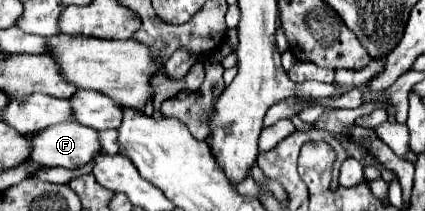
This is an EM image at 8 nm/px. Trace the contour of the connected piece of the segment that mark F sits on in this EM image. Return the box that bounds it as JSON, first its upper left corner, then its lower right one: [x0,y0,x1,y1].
[32,121,102,169]

